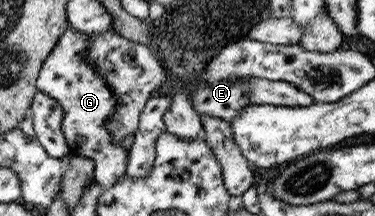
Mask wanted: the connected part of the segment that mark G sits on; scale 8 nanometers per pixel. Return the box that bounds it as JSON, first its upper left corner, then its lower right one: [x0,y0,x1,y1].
[37,25,131,187]

